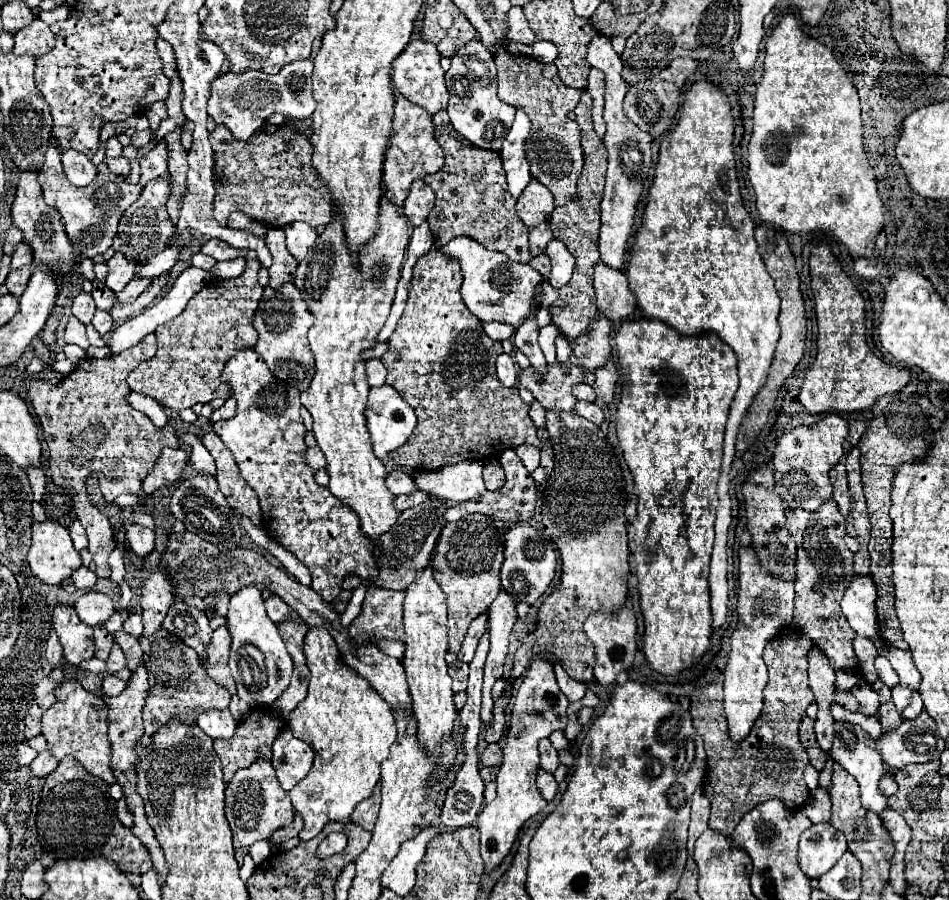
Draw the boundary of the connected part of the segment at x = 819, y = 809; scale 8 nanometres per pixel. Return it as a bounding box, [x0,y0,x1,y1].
[803,787,831,823]

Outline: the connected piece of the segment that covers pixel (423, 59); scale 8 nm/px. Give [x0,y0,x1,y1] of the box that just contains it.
[393,41,449,115]

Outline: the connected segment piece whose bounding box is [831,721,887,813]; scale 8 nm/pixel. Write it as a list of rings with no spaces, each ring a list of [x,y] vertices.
[[[835,721],[835,739],[833,739],[833,751],[831,757],[849,773],[857,779],[859,787],[861,787],[861,803],[875,813],[881,813],[887,807],[887,797],[879,793],[879,779],[885,773],[883,769],[883,759],[881,753],[875,745],[875,741],[859,727],[859,725],[851,725],[851,723],[841,723]]]

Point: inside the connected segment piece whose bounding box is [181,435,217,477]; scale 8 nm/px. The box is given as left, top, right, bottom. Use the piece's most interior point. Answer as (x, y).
(201, 461)

